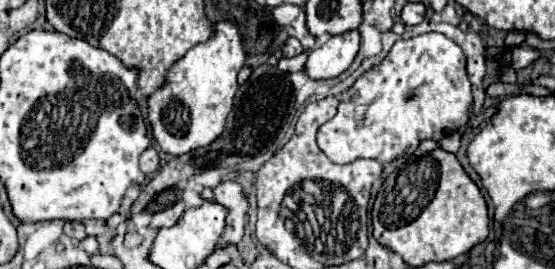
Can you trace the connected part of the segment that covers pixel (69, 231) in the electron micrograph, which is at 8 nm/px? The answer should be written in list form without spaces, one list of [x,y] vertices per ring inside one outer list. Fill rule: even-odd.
[[[66,222],[64,224],[64,234],[74,238],[74,240],[84,240],[86,234],[84,234],[84,224],[80,222]]]

